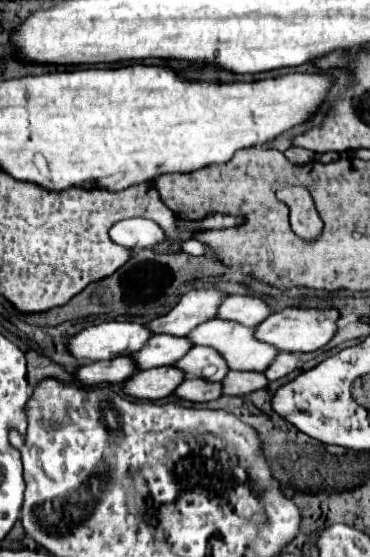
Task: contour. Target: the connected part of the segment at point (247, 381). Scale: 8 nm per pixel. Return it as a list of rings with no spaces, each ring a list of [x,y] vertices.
[[[229,372],[223,378],[223,394],[243,396],[243,394],[251,394],[267,384],[269,382],[263,376],[263,372]]]

